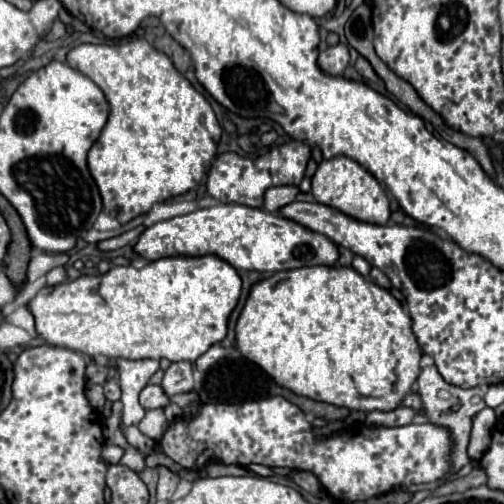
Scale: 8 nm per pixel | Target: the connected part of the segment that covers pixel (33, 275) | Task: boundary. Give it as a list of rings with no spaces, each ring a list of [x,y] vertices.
[[[38,254],[32,256],[28,266],[28,282],[34,282],[36,278],[48,274],[56,266],[64,266],[68,262],[68,254]]]

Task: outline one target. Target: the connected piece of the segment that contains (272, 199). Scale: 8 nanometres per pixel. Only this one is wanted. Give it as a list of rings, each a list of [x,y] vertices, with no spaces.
[[[274,186],[264,194],[264,208],[268,212],[278,212],[282,206],[288,206],[296,200],[298,188],[296,186]]]

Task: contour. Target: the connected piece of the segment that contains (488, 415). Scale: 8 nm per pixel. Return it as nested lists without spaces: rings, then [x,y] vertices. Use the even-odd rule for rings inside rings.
[[[484,408],[484,410],[474,418],[472,438],[470,438],[470,446],[468,446],[468,456],[470,456],[470,460],[476,460],[476,462],[478,462],[478,460],[482,458],[482,454],[488,450],[494,422],[496,422],[496,414],[494,414],[492,408]]]

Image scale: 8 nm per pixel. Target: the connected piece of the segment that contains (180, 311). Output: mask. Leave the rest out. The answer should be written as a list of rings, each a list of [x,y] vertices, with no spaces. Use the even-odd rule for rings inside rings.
[[[166,256],[148,262],[136,270],[132,266],[114,266],[102,276],[82,276],[52,288],[42,288],[32,300],[30,310],[36,318],[38,334],[52,346],[70,348],[88,356],[104,354],[108,358],[168,358],[170,362],[196,362],[210,346],[220,344],[228,334],[228,318],[242,294],[242,278],[226,260],[204,256]]]

